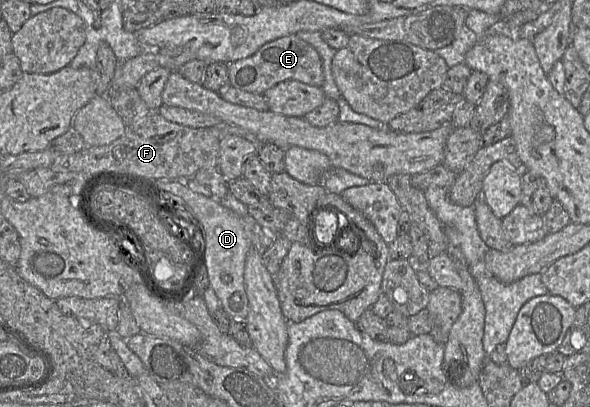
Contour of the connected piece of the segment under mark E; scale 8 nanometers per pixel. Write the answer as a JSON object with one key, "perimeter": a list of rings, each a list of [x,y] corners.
{"perimeter":[[[296,34],[267,42],[253,55],[228,64],[228,75],[234,88],[261,95],[286,80],[295,80],[316,87],[321,87],[324,81],[320,55],[312,45]]]}

